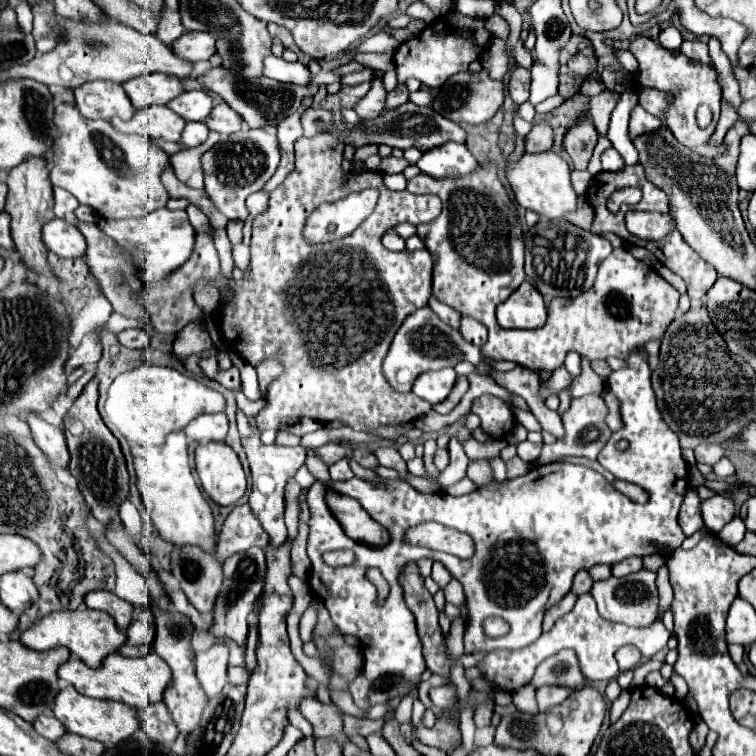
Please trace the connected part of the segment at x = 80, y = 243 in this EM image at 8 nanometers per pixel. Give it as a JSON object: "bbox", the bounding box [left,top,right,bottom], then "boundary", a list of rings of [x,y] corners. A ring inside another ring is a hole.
{"bbox":[42,218,86,258],"boundary":[[[54,218],[42,228],[42,240],[60,258],[80,258],[86,252],[86,240],[80,230],[62,218]]]}

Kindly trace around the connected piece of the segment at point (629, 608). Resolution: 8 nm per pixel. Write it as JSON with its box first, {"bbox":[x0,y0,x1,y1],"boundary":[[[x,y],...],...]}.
{"bbox":[590,570,658,626],"boundary":[[[640,570],[640,572],[628,574],[624,578],[610,576],[606,580],[594,582],[590,594],[594,596],[594,600],[598,604],[600,616],[604,616],[610,622],[622,622],[628,626],[650,626],[656,620],[656,612],[658,612],[656,572]]]}

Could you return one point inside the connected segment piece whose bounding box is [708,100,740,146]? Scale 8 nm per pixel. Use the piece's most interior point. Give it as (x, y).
(728, 117)

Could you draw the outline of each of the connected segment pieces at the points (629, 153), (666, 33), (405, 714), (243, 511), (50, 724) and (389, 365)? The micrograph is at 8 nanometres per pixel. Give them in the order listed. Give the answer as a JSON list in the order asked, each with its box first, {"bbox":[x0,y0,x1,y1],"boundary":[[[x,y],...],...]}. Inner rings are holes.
[{"bbox":[606,92,638,164],"boundary":[[[634,92],[622,94],[618,106],[612,112],[608,134],[606,134],[606,136],[610,136],[614,148],[626,158],[626,164],[636,164],[638,162],[638,152],[628,138],[628,116],[630,116],[630,112],[636,104],[638,104],[638,98],[636,98]]]},{"bbox":[658,26,682,50],"boundary":[[[666,26],[660,36],[658,36],[660,46],[664,46],[666,50],[678,50],[682,44],[682,32],[676,26]]]},{"bbox":[396,700,414,722],"boundary":[[[402,700],[402,704],[396,708],[396,718],[398,718],[398,722],[410,722],[410,718],[412,718],[412,702],[414,700]]]},{"bbox":[216,504,270,563],"boundary":[[[240,504],[224,522],[224,528],[218,536],[216,556],[224,563],[226,556],[232,556],[238,550],[248,550],[250,546],[266,548],[268,538],[270,536],[266,536],[262,524],[258,524],[254,512],[250,512],[250,504]]]},{"bbox":[34,714,66,742],"boundary":[[[44,714],[34,720],[34,728],[40,736],[44,736],[52,742],[56,742],[58,738],[62,738],[66,734],[66,728],[62,726],[60,720],[56,720],[54,716],[44,716]]]},{"bbox":[382,306,480,392],"boundary":[[[430,306],[416,310],[414,314],[410,314],[404,324],[400,326],[400,330],[396,332],[390,350],[384,358],[382,364],[382,372],[388,380],[388,384],[396,390],[396,392],[410,392],[414,380],[428,370],[442,370],[442,368],[454,368],[458,362],[470,362],[470,364],[478,364],[480,362],[480,350],[466,342],[462,338],[462,334],[458,330],[454,330],[452,326],[448,326],[446,322],[442,322],[432,310]]]}]

